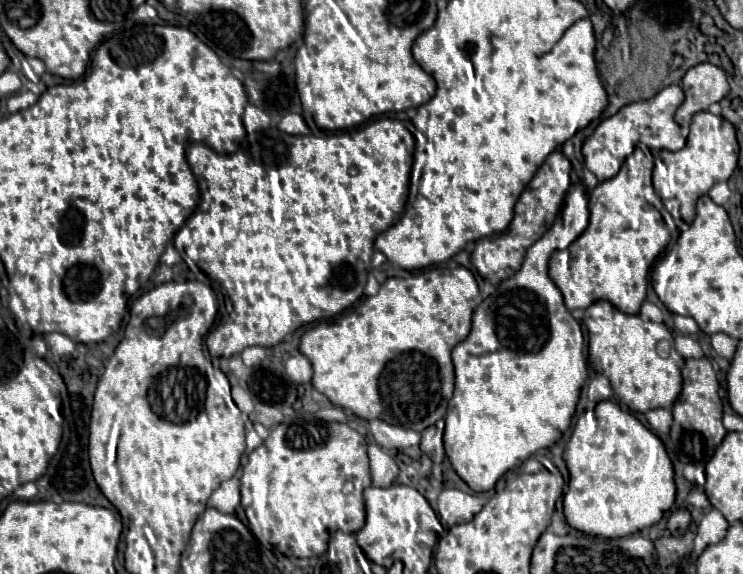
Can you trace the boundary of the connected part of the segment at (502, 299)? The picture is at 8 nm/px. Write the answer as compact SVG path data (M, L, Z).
M583 184L571 186L565 206L545 236L537 240L525 254L525 262L517 274L497 286L497 294L483 300L473 312L471 334L452 350L455 373L453 398L445 415L443 442L445 454L453 470L473 492L487 492L511 468L523 464L535 450L549 448L571 426L581 386L588 379L585 341L579 322L563 304L559 288L547 274L547 264L556 250L565 250L587 228L587 188Z

